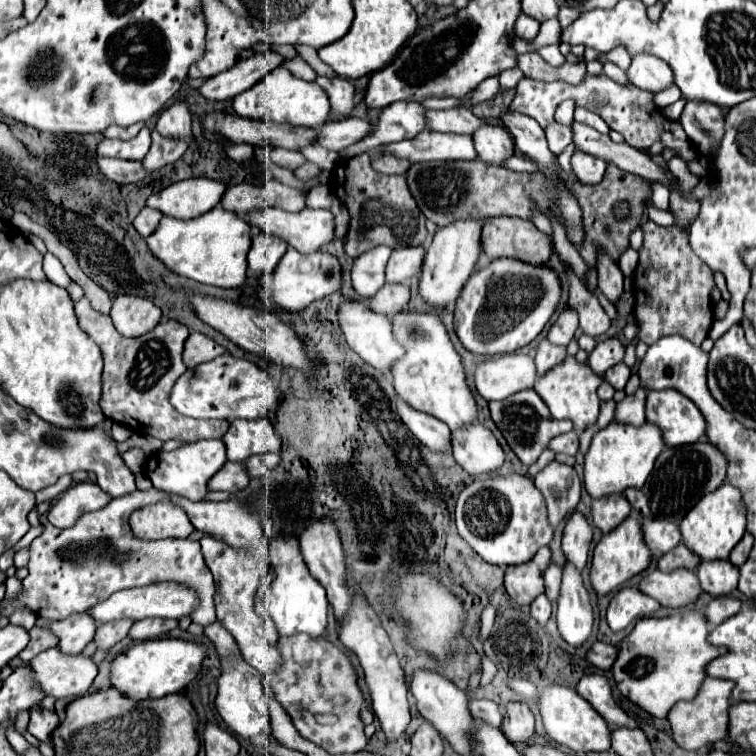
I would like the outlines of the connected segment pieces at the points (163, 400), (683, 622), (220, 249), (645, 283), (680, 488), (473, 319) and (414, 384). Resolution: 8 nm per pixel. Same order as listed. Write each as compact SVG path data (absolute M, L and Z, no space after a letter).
M85 297L75 303L75 315L79 327L99 345L105 359L101 395L101 409L105 411L105 417L127 425L137 435L153 435L163 441L221 439L225 435L225 431L229 429L229 421L185 417L169 403L175 381L187 371L187 365L183 363L183 347L185 339L189 337L189 329L185 325L175 319L165 319L153 331L141 337L123 337L113 327L111 317L93 311Z
M683 609L675 615L669 615L669 617L663 617L663 619L639 619L637 625L633 627L631 635L627 635L621 645L619 645L619 657L617 657L617 663L613 665L613 677L617 681L617 687L619 691L631 699L633 703L637 703L641 709L645 709L647 713L651 713L653 717L667 717L671 707L685 699L685 701L691 701L707 673L705 673L705 667L715 659L715 657L721 657L727 653L727 647L715 647L709 643L709 631L711 631L711 625L705 617L703 611L697 611L697 609Z
M221 207L209 213L181 221L175 217L163 217L157 231L147 237L147 245L173 273L187 279L215 285L215 287L241 287L247 279L247 253L251 249L251 227L233 211Z
M651 219L641 223L641 229L645 241L639 249L639 263L633 273L633 287L639 293L635 295L633 309L639 341L653 345L661 337L681 335L701 347L713 325L711 291L715 289L715 271L695 255L687 229L677 225L661 227Z
M697 441L693 445L681 447L667 447L655 463L653 473L645 481L641 489L627 489L625 497L635 511L639 511L645 519L673 519L679 523L683 515L693 509L697 499L703 493L715 491L727 477L729 459L709 441Z
M501 257L471 275L455 307L455 333L463 347L477 355L511 353L529 345L549 323L561 299L557 271L521 259Z
M397 315L393 319L393 333L405 347L405 357L393 369L393 387L397 395L413 409L433 415L447 423L451 431L477 423L477 403L465 383L461 357L457 355L443 323L435 315Z

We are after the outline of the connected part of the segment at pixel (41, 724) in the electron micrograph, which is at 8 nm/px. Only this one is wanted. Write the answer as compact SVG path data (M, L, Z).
M33 709L31 711L31 721L29 721L29 733L33 737L37 737L39 741L47 743L53 747L53 733L59 727L59 717L51 711L43 711L43 709Z

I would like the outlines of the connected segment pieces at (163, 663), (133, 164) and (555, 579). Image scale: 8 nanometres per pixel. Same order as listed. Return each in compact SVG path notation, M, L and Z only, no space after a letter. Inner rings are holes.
M149 639L131 645L125 653L119 653L111 667L111 683L133 699L157 699L171 693L181 693L201 671L201 663L207 657L207 647L197 641L185 639Z
M97 157L97 165L99 165L99 171L107 179L111 179L111 181L115 181L119 185L141 181L147 175L145 169L141 167L141 161L125 161L125 159Z
M555 563L549 565L549 569L545 571L545 595L549 597L551 603L557 603L559 599L559 591L561 591L561 567L557 567Z

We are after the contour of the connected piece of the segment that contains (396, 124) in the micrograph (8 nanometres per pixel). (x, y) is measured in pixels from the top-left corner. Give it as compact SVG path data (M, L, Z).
M397 101L379 111L377 123L373 129L351 147L339 151L343 159L351 159L363 153L369 153L377 147L397 143L401 139L413 139L419 131L425 129L425 109L419 103Z

